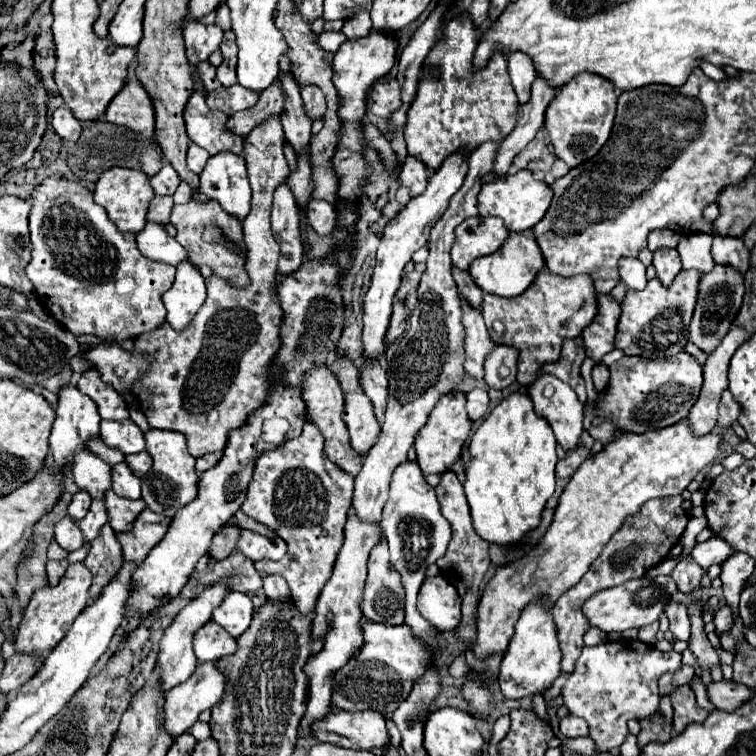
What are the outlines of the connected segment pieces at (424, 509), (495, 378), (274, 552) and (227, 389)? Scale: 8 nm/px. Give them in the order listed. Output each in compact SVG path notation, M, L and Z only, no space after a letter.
M405 461L403 465L399 465L393 473L391 479L391 493L389 493L389 501L383 509L383 521L381 521L383 533L387 537L389 543L389 553L391 553L391 565L395 565L395 569L399 569L401 577L403 577L403 587L407 589L407 613L405 613L405 623L413 629L413 633L417 637L421 637L427 645L431 645L435 651L439 647L445 645L445 641L441 637L435 637L431 629L431 625L427 625L427 621L423 621L423 617L419 615L415 601L417 601L417 591L425 579L425 569L427 565L435 563L439 557L443 557L443 553L447 551L449 545L449 537L451 537L451 525L447 523L447 519L441 515L439 511L439 503L435 497L433 487L425 481L419 463L413 461Z
M495 347L495 353L491 353L491 357L487 357L487 365L485 365L485 383L491 389L505 389L509 385L515 383L515 375L517 375L517 349L511 347Z
M241 529L241 539L239 539L239 545L237 549L253 559L253 561L261 561L261 559L281 559L287 551L287 545L281 537L275 537L273 541L263 537L263 535L257 535L257 533L251 533L247 529Z
M269 115L245 139L245 161L247 161L249 181L253 189L251 211L243 221L245 245L247 245L247 273L251 277L251 285L247 285L247 289L231 289L221 277L211 275L209 279L205 279L207 299L203 307L197 311L191 325L183 333L175 333L169 325L161 325L159 329L155 329L155 333L143 333L143 337L135 339L135 351L137 353L145 351L153 357L151 373L143 377L143 389L141 391L137 389L139 407L149 419L151 427L183 433L187 437L189 453L193 457L203 457L207 453L223 451L227 443L227 433L239 427L253 409L265 403L269 383L273 379L269 369L281 345L279 323L281 323L283 311L275 295L279 245L271 233L269 217L271 217L273 191L289 175L289 167L283 155L283 143L285 143L285 135L283 135L283 125L279 115Z

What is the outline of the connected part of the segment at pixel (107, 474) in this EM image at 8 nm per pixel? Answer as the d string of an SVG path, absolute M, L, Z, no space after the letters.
M79 451L71 465L75 483L79 489L89 491L93 499L101 499L107 489L111 489L111 465L91 451Z

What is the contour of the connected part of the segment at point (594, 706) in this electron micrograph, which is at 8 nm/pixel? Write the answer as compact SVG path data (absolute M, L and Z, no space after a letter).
M639 639L605 641L595 647L585 647L575 663L575 671L563 687L563 699L571 715L583 717L589 725L589 735L599 751L619 747L627 737L627 721L643 719L659 709L657 681L667 671L681 667L681 653L659 651Z

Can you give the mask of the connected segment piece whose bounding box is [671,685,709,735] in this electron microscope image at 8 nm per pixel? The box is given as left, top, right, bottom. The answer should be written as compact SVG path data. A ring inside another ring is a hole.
M681 685L671 691L671 701L675 709L675 719L673 719L673 729L675 733L683 733L689 723L703 723L707 719L707 711L701 709L695 701L695 693L691 691L689 685Z

